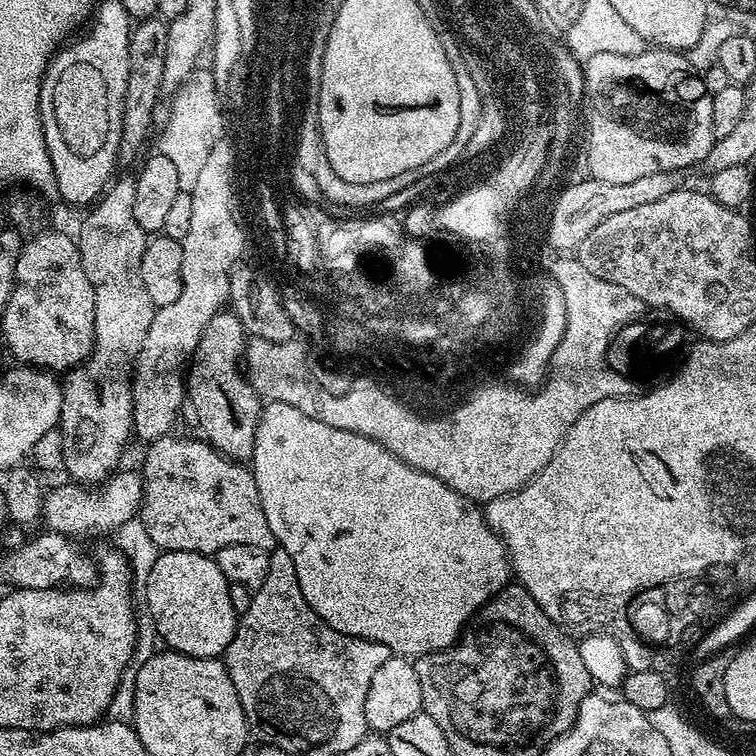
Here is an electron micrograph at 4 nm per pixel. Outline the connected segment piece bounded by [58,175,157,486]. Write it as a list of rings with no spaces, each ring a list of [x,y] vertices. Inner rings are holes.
[[[121,175],[96,201],[92,212],[84,220],[80,228],[78,243],[82,270],[90,280],[94,290],[94,328],[95,340],[91,356],[86,366],[77,366],[63,377],[62,414],[58,428],[66,437],[66,463],[71,479],[81,486],[99,486],[121,467],[120,459],[124,456],[124,447],[128,439],[133,439],[132,431],[132,366],[136,356],[142,349],[150,322],[157,311],[156,305],[150,302],[150,294],[146,294],[146,286],[142,286],[142,254],[146,250],[149,237],[134,222],[134,206],[136,205],[136,182],[130,175]]]

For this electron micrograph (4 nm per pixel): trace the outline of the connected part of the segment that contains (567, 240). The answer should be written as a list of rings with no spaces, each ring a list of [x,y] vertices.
[[[659,172],[658,174],[648,174],[644,178],[638,178],[635,182],[612,183],[595,180],[592,177],[584,181],[583,184],[577,186],[571,191],[565,191],[564,196],[560,199],[560,204],[556,208],[554,214],[554,222],[552,222],[552,240],[554,242],[550,246],[551,249],[560,252],[561,250],[575,251],[579,248],[583,239],[598,226],[600,222],[604,222],[606,218],[610,218],[613,214],[618,214],[619,211],[634,210],[637,206],[644,206],[647,203],[656,202],[660,198],[664,198],[666,194],[670,194],[679,187],[680,182],[677,181],[677,175],[672,172]]]

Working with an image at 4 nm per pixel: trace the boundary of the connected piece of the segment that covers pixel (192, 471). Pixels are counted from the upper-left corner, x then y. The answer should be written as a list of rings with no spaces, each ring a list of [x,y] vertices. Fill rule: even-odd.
[[[176,435],[151,441],[144,452],[144,501],[140,503],[138,520],[158,548],[165,552],[201,552],[203,556],[212,556],[222,546],[258,546],[258,550],[266,553],[277,547],[270,522],[266,522],[266,510],[262,510],[262,498],[258,498],[251,467],[224,456],[203,438],[186,440]]]

